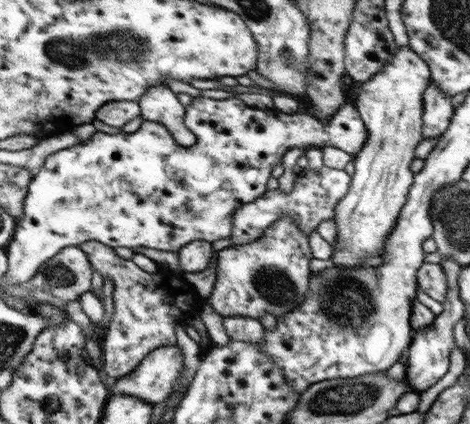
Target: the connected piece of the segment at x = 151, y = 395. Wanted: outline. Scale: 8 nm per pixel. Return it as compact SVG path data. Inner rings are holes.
M178 345L157 348L134 372L115 380L111 395L125 393L148 403L159 404L171 395L182 363L184 355Z

